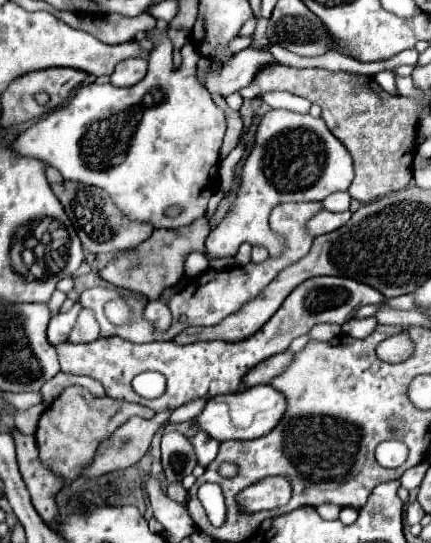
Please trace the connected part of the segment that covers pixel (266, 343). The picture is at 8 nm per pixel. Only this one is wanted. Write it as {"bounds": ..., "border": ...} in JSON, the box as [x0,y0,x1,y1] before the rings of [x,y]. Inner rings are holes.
{"bounds":[56,277,384,411],"border":[[[312,277],[298,285],[282,303],[282,307],[270,317],[270,321],[252,337],[236,343],[228,341],[200,341],[192,345],[176,345],[176,341],[154,341],[154,343],[132,343],[120,337],[100,337],[92,343],[62,343],[56,347],[60,357],[60,367],[64,373],[72,375],[88,375],[98,379],[106,395],[114,399],[126,399],[132,403],[146,405],[150,409],[164,411],[164,409],[178,409],[188,401],[204,395],[222,395],[222,393],[236,393],[242,385],[244,373],[252,369],[252,365],[282,353],[290,347],[290,343],[306,335],[318,323],[332,323],[344,325],[352,319],[352,315],[368,303],[382,303],[384,295],[378,289],[372,289],[364,283],[346,277]],[[144,371],[158,371],[166,377],[166,391],[156,399],[142,399],[132,389],[132,379]]]}

